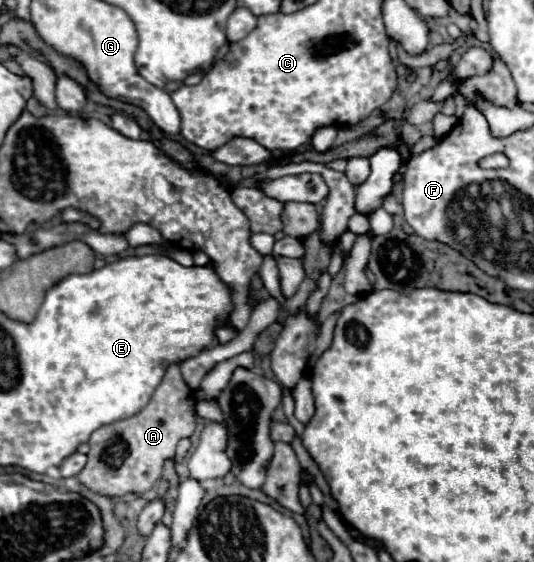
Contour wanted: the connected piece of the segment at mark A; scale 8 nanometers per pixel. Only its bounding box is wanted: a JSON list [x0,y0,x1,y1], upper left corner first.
[78,364,196,496]

